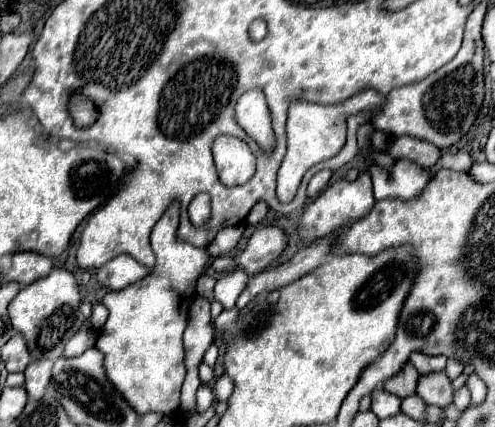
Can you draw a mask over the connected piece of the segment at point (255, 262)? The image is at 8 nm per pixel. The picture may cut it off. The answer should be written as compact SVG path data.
M258 227L248 239L246 249L236 257L218 257L210 263L214 271L230 271L236 267L246 269L250 275L264 271L286 249L286 235L278 227Z

